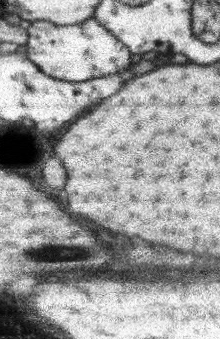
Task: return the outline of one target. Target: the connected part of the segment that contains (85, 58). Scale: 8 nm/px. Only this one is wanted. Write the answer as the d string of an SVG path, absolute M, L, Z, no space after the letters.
M94 17L79 24L56 25L51 21L32 21L27 29L26 52L42 73L72 81L88 81L125 70L132 64L131 51Z

